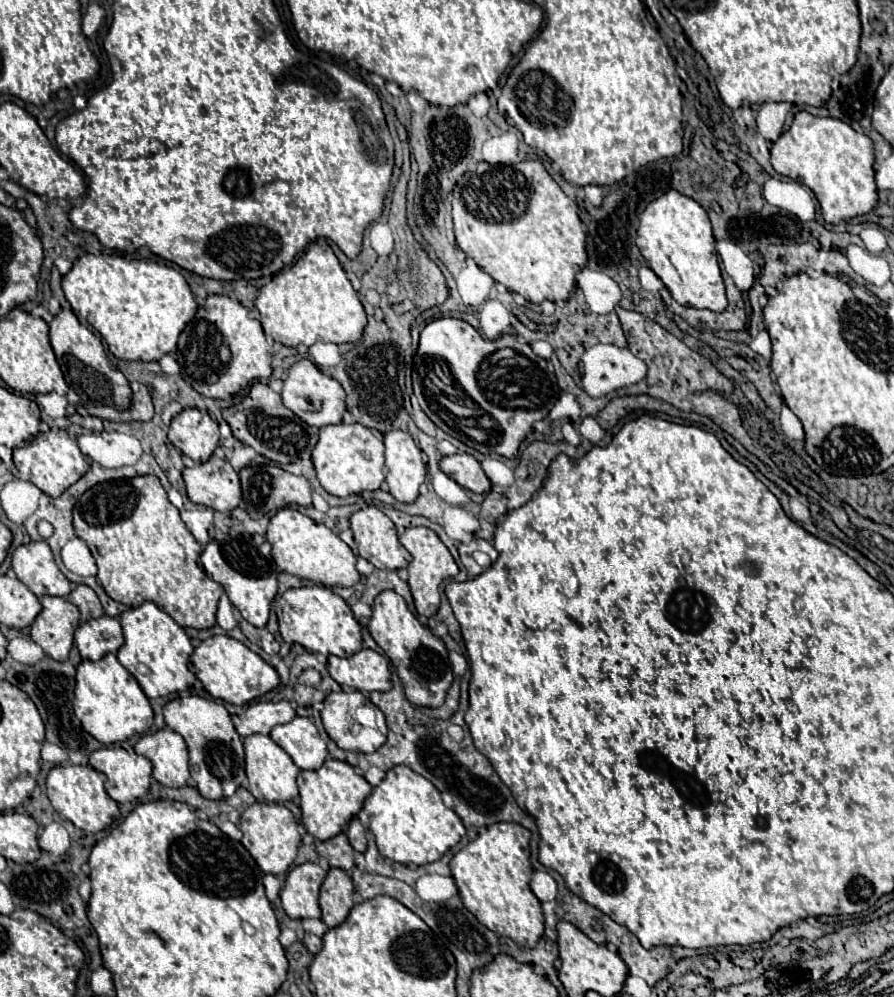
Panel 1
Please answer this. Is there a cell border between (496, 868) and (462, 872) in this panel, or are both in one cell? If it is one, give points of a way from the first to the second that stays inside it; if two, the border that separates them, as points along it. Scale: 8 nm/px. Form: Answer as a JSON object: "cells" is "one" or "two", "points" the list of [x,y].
{"cells":"one","points":[[480,872]]}

